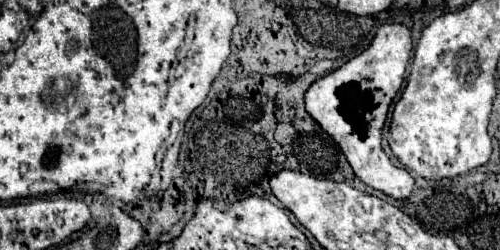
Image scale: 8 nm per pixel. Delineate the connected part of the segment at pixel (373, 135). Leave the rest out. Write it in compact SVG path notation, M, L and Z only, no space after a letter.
M383 24L365 52L361 52L359 56L345 62L341 68L313 82L305 94L307 112L341 146L355 176L363 184L395 200L409 198L415 180L405 168L395 166L383 152L381 130L387 118L389 104L405 80L405 68L411 50L413 50L411 32L407 26Z

